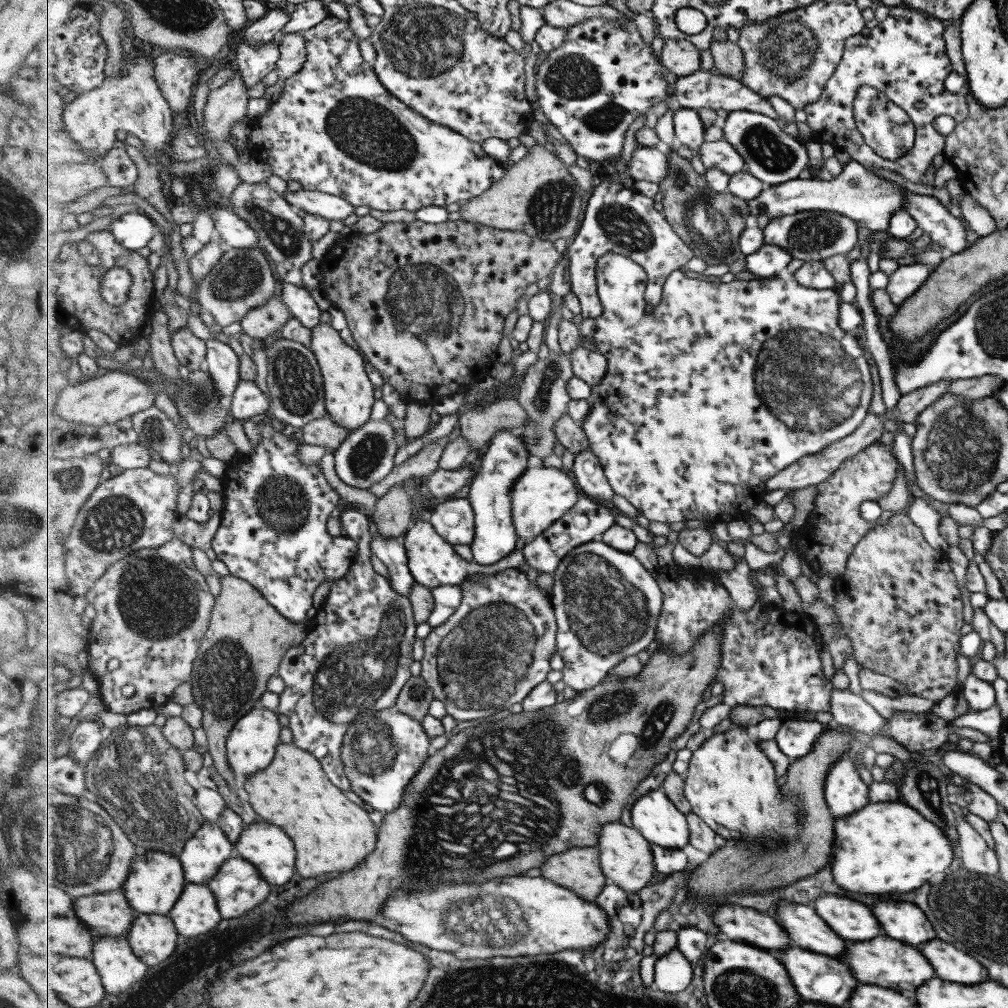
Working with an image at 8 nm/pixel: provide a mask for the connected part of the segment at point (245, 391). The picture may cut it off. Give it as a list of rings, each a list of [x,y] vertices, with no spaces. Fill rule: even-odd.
[[[243,379],[239,381],[229,402],[232,418],[241,421],[267,412],[270,410],[270,404],[271,397],[265,394],[256,380]]]

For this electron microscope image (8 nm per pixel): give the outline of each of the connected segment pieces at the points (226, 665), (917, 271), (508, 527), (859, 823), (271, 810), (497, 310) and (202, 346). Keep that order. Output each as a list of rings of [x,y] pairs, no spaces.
[[[220,576],[221,590],[216,598],[215,611],[212,613],[211,628],[202,640],[199,656],[195,660],[195,668],[191,681],[195,703],[204,712],[203,727],[208,734],[208,751],[212,754],[217,771],[223,778],[235,788],[235,774],[231,770],[228,759],[228,738],[232,730],[236,727],[239,718],[246,716],[253,710],[253,704],[263,696],[267,690],[267,682],[273,674],[278,674],[281,660],[284,660],[288,650],[295,646],[296,642],[306,634],[312,621],[305,620],[301,624],[291,622],[285,618],[268,601],[268,598],[255,588],[248,580],[243,580],[238,576]]]
[[[926,264],[899,265],[889,274],[887,284],[884,286],[889,300],[895,306],[901,304],[925,282],[929,274],[929,265]]]
[[[499,431],[488,446],[480,464],[480,471],[470,485],[468,500],[476,513],[476,538],[471,544],[474,560],[489,566],[497,564],[517,548],[517,527],[513,522],[511,491],[529,466],[530,452],[521,435],[513,431]]]
[[[900,798],[892,801],[869,803],[859,812],[838,817],[835,820],[836,851],[830,862],[832,879],[839,888],[863,894],[889,894],[889,892],[909,892],[929,882],[937,872],[945,872],[953,860],[954,848],[941,827],[927,820],[920,812],[911,808]]]
[[[294,742],[291,744],[281,743],[276,752],[276,758],[273,759],[273,764],[267,768],[267,770],[263,772],[257,772],[257,774],[253,774],[249,776],[249,778],[245,778],[244,788],[249,796],[249,801],[252,804],[252,807],[257,810],[257,814],[259,816],[263,816],[265,820],[269,820],[271,824],[281,824],[281,828],[285,828],[285,832],[289,832],[289,836],[293,836],[293,842],[297,844],[297,870],[301,872],[301,876],[305,876],[305,878],[313,878],[313,876],[321,876],[321,874],[333,874],[331,878],[335,878],[337,874],[343,874],[343,872],[349,872],[349,870],[353,870],[357,864],[361,864],[373,850],[375,850],[375,844],[377,844],[377,826],[373,824],[373,820],[371,820],[371,816],[369,816],[369,812],[365,812],[361,806],[357,806],[357,804],[353,804],[345,794],[343,794],[343,790],[341,788],[337,788],[335,784],[331,784],[331,780],[327,776],[326,772],[323,772],[324,768],[321,768],[321,764],[319,764],[319,760],[311,752],[306,751],[305,749],[299,748]]]
[[[463,218],[456,221],[446,220],[439,224],[431,224],[422,220],[413,222],[389,222],[368,235],[353,234],[342,238],[340,243],[323,258],[320,272],[323,275],[320,281],[320,292],[325,295],[337,309],[340,309],[346,318],[346,322],[354,342],[364,353],[364,358],[381,374],[384,381],[395,386],[401,393],[405,402],[429,402],[435,403],[443,396],[451,396],[457,392],[463,392],[469,386],[483,380],[483,376],[493,370],[497,362],[497,350],[505,333],[505,320],[517,308],[519,298],[524,296],[529,284],[539,282],[542,278],[552,277],[557,263],[565,258],[565,253],[557,252],[555,244],[548,238],[531,236],[523,231],[508,231],[481,223],[472,223]]]
[[[185,327],[172,334],[172,345],[181,365],[186,366],[190,371],[206,370],[208,353],[206,340],[201,340],[188,327]]]

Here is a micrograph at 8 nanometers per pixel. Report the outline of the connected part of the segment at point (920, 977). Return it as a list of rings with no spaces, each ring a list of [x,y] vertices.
[[[875,936],[865,942],[849,942],[845,946],[843,960],[861,984],[875,984],[881,988],[885,988],[885,984],[887,984],[889,990],[913,992],[913,988],[917,988],[925,980],[933,978],[934,972],[933,967],[929,965],[927,958],[921,956],[918,948],[911,948],[908,944],[901,944],[899,940],[893,940],[887,936]]]

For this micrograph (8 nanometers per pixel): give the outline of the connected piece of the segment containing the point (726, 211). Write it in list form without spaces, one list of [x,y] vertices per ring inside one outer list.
[[[677,156],[669,160],[667,176],[659,183],[664,194],[664,215],[677,234],[693,249],[697,258],[711,266],[734,264],[743,257],[740,238],[751,216],[748,200],[737,195],[714,191],[706,175],[693,170],[690,160]]]

